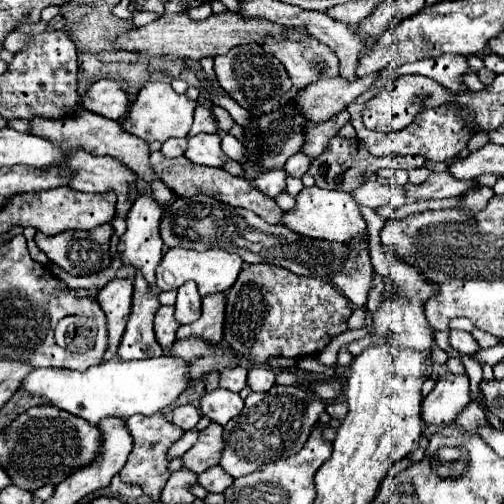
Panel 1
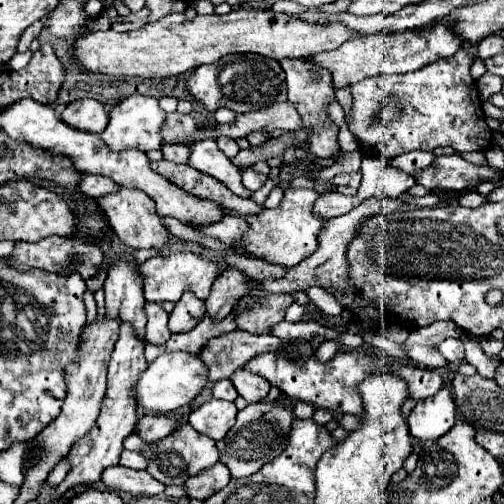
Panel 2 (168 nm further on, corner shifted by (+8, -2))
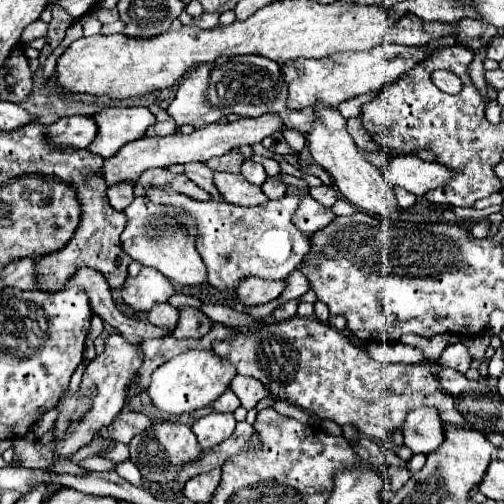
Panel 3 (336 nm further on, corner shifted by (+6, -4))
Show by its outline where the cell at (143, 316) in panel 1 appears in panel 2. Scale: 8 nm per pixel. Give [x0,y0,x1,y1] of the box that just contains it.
[54,321,148,501]

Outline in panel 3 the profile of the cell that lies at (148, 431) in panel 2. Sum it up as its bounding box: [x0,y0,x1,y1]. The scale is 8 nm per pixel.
[106,409,152,443]

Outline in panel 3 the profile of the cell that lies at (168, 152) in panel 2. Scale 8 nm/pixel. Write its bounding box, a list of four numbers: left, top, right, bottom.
[186,163,224,201]

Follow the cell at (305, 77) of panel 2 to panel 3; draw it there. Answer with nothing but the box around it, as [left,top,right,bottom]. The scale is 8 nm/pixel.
[308,105,400,217]

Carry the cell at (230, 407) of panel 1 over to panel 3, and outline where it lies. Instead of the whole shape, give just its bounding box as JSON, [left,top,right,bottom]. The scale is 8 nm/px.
[192,413,236,449]

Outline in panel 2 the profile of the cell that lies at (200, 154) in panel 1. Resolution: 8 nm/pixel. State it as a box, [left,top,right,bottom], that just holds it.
[188,139,250,197]

